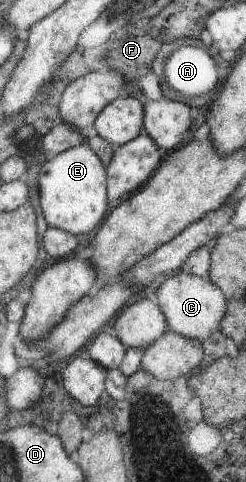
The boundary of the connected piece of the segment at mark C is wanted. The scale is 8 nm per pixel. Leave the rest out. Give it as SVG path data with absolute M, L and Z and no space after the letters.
M206 245L190 252L180 265L181 271L170 278L167 277L154 292L156 306L164 315L167 330L198 342L206 340L218 328L218 323L226 312L224 295L207 277L210 252L211 249Z

